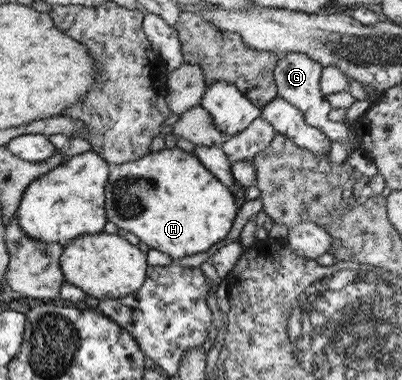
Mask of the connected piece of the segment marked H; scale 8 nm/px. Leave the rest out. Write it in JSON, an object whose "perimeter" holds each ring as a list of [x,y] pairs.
{"perimeter":[[[181,147],[149,152],[127,163],[110,164],[109,175],[103,187],[103,207],[106,221],[111,221],[129,233],[133,233],[149,249],[157,249],[177,261],[194,253],[201,253],[223,240],[237,213],[235,199],[231,191],[221,183],[193,155]]]}

